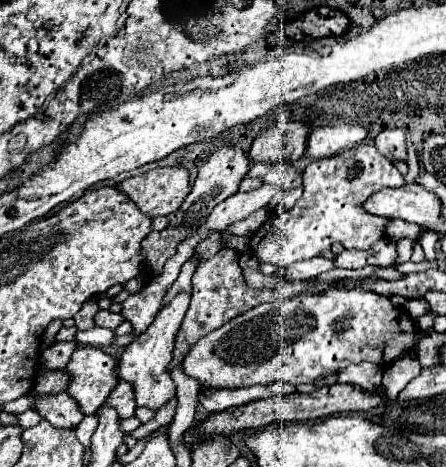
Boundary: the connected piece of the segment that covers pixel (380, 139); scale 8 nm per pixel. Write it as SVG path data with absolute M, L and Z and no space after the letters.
M384 128L376 136L374 144L376 144L378 152L392 162L406 162L408 160L406 136L404 136L404 130L400 130L400 128Z

